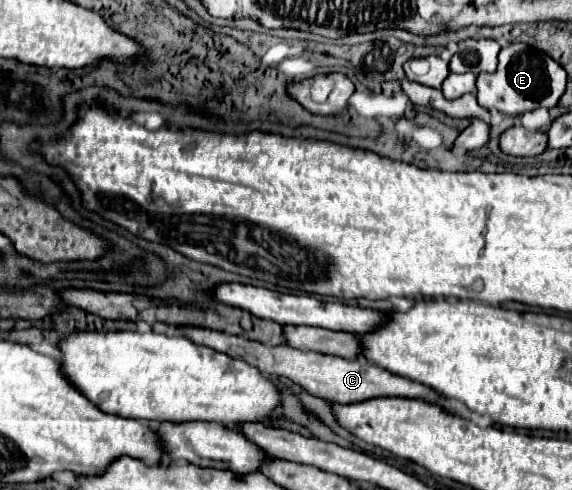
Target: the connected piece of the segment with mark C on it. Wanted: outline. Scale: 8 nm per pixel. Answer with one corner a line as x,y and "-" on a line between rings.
175,327
183,329
183,335
191,339
193,343
207,345
215,351
227,353
229,357
239,357
253,367
257,367
261,373
275,375
275,377
287,377
299,387
303,387
307,393
321,397
321,399
331,399
337,403
355,403
355,401
365,401
373,397
413,397
413,399
425,399
431,403
443,403
443,399
433,393
429,387
415,383
411,379
403,379
399,375
393,375
365,359
339,359
337,355
323,355
317,351
299,351
287,345
279,347
267,347
259,341
249,341
237,335
227,335
221,331
207,331
205,327

